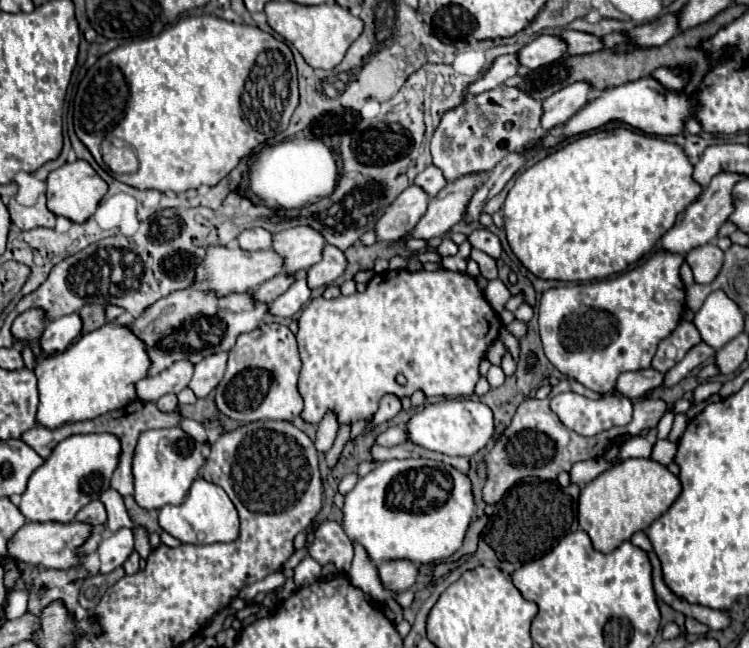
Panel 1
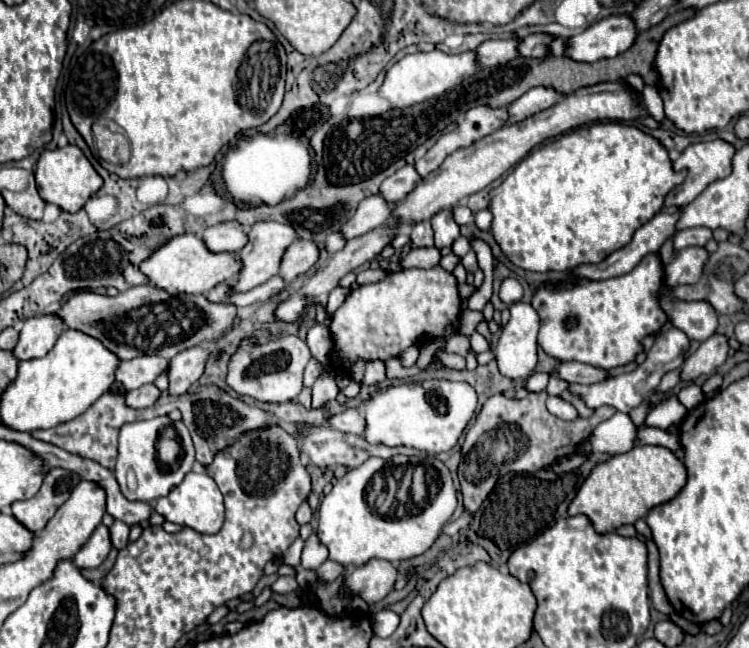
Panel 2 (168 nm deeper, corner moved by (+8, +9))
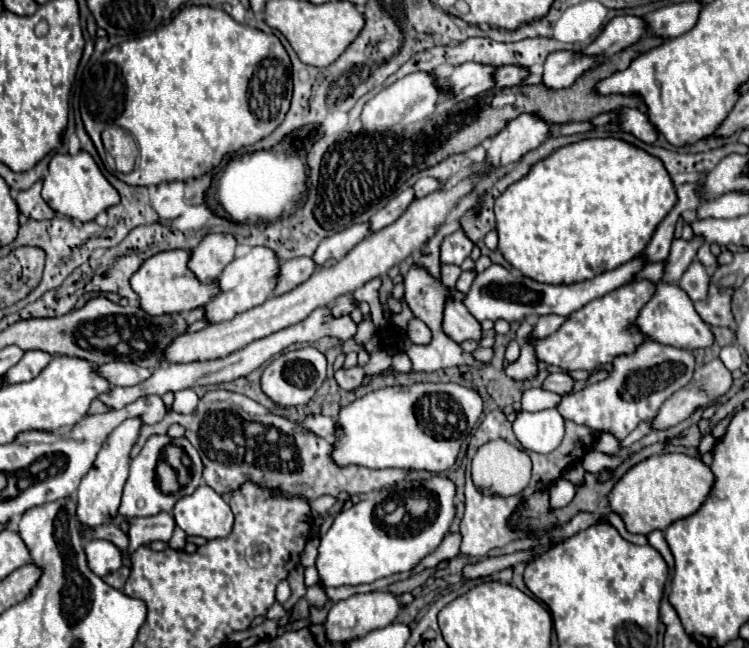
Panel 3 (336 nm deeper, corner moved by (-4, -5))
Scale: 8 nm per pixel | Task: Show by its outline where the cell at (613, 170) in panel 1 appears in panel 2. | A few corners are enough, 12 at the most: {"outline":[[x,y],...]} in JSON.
{"outline":[[636,126],[534,148],[490,192],[514,266],[624,248],[684,176]]}

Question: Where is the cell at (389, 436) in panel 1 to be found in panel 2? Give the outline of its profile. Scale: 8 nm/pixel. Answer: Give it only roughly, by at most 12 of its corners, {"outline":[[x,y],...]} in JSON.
{"outline":[[358,410],[332,416],[330,426],[342,432],[362,434],[366,418]]}

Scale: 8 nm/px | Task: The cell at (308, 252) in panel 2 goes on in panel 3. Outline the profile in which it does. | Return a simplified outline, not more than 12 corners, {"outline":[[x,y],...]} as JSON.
{"outline":[[312,258],[282,262],[274,294],[290,292],[314,272]]}

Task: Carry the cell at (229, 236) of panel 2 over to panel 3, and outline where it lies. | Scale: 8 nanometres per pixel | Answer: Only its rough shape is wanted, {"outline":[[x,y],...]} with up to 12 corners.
{"outline":[[206,234],[188,268],[212,282],[234,260],[232,234]]}

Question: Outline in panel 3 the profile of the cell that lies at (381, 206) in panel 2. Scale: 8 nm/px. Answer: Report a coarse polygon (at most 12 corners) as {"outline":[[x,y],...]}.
{"outline":[[368,224],[324,238],[312,254],[318,266],[344,258],[368,234]]}

